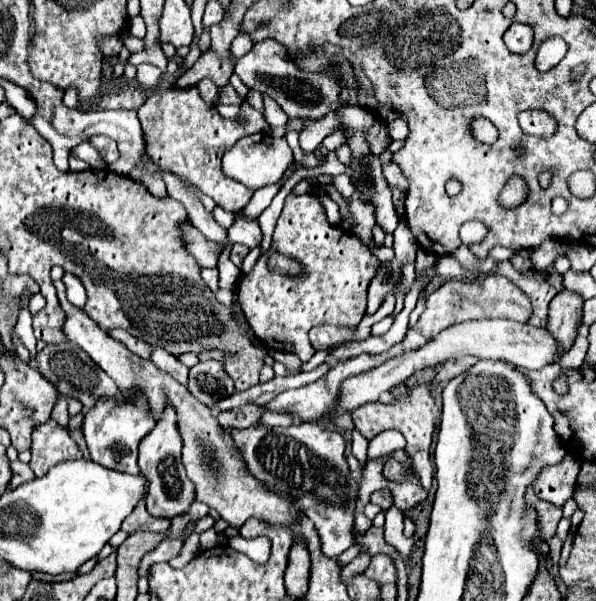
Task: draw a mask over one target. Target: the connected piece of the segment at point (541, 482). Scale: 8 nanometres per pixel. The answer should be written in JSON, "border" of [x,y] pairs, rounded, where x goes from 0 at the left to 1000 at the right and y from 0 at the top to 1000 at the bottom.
{"border":[[[953,757],[936,774],[916,777],[903,790],[903,797],[896,804],[896,817],[903,820],[906,830],[943,844],[946,834],[956,830],[960,820],[963,820],[970,784],[973,784],[970,760]]]}

